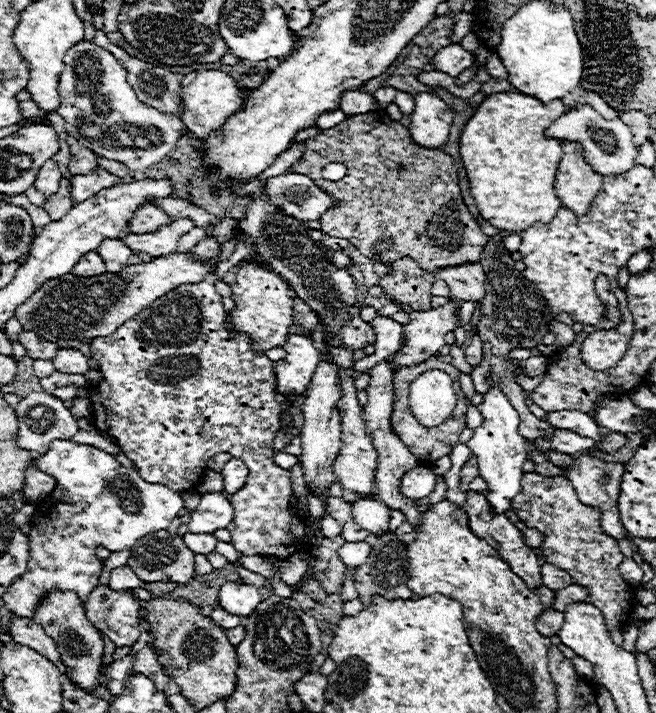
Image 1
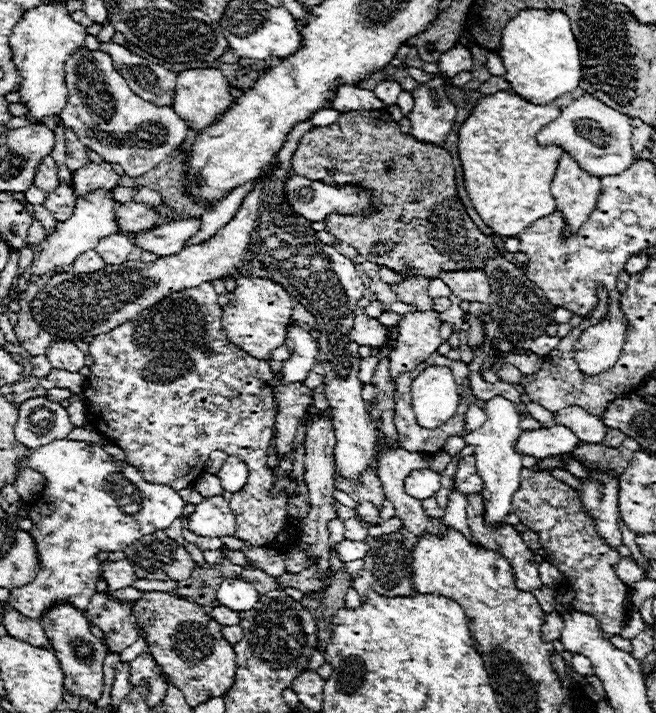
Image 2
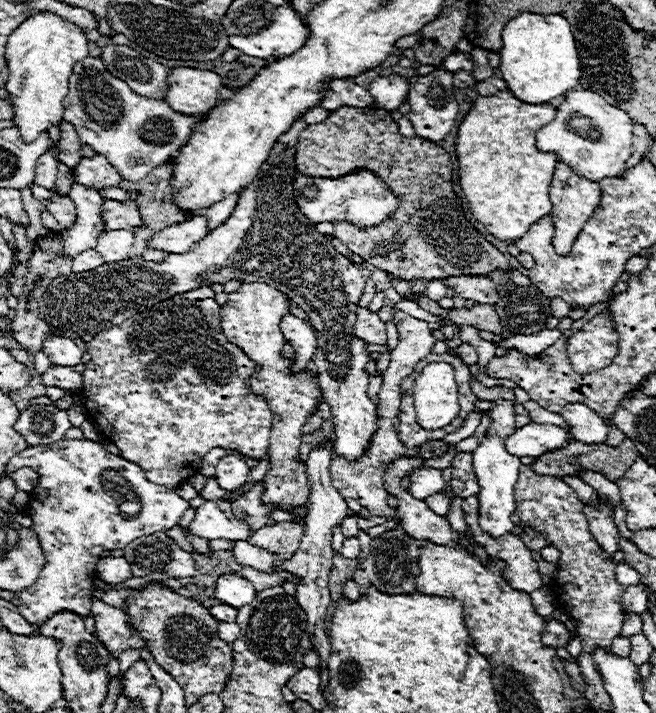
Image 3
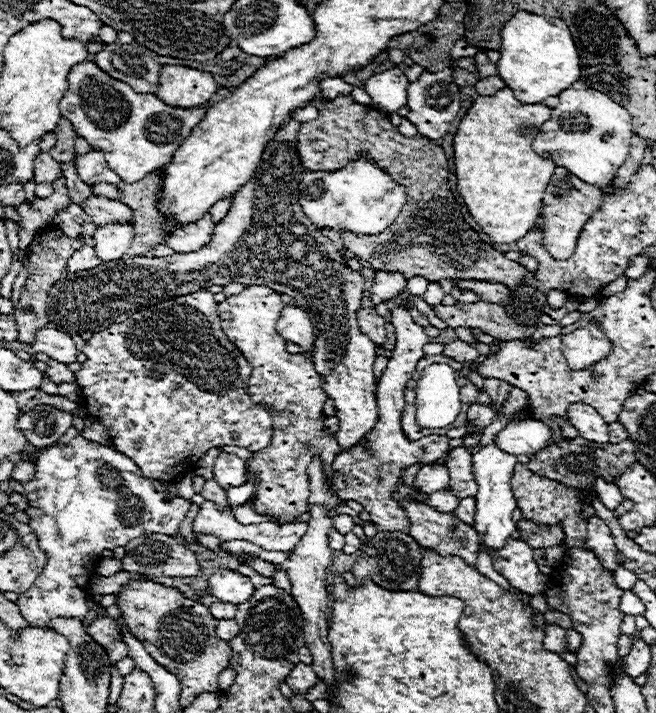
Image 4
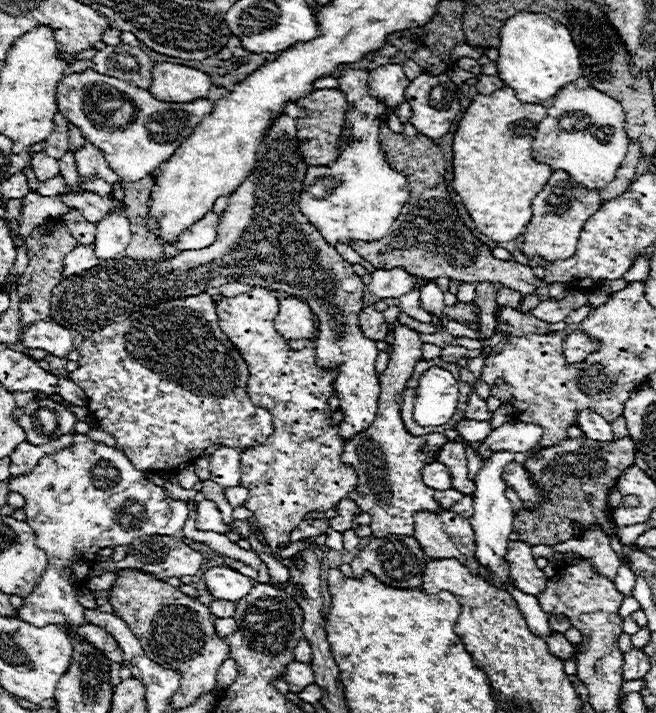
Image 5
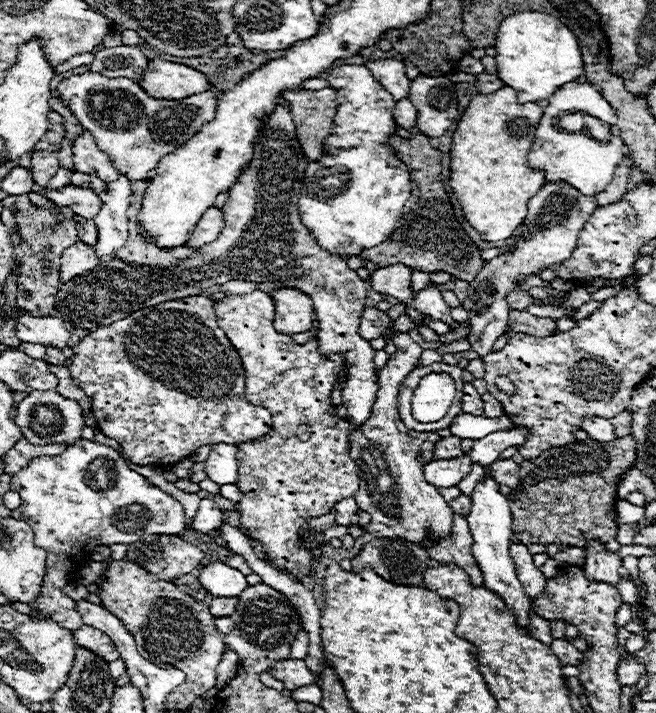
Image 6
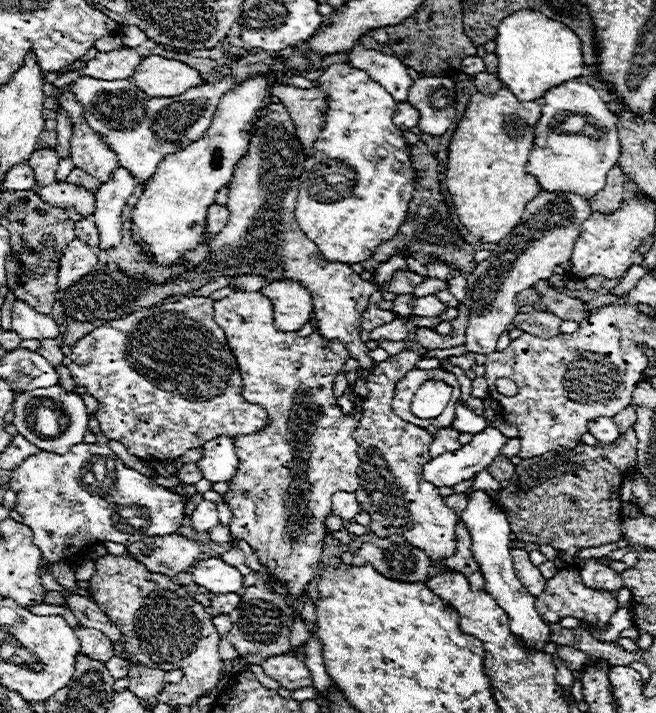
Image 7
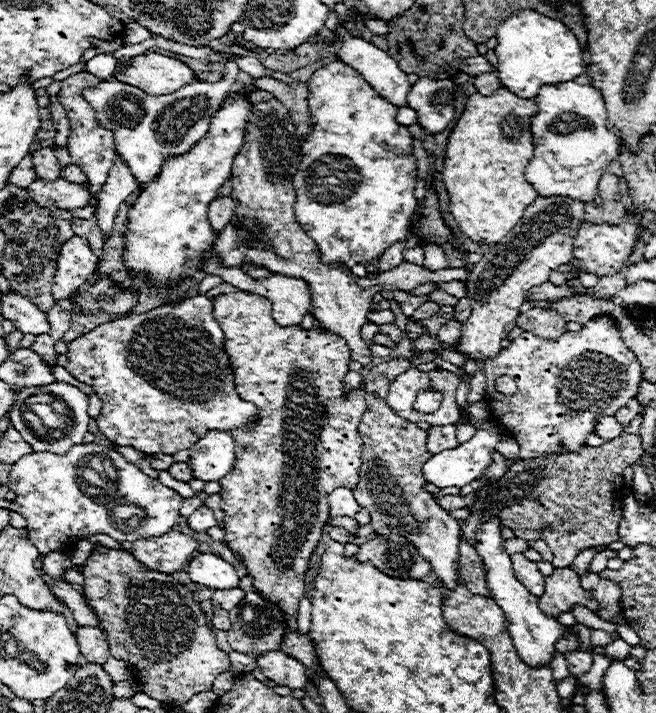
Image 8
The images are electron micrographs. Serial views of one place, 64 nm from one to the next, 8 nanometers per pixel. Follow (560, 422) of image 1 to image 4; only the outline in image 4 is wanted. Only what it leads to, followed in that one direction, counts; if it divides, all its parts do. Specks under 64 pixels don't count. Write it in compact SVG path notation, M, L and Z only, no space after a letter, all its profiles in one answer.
M570 404L568 420L578 430L578 436L590 442L608 442L608 424L588 404Z

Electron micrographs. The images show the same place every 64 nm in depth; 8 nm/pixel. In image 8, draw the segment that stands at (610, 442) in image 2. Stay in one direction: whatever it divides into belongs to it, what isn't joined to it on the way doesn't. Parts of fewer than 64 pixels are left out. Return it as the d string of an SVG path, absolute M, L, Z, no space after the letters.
M632 398L624 408L620 408L620 412L616 412L616 420L620 420L620 424L628 426L638 414L640 414L640 404Z

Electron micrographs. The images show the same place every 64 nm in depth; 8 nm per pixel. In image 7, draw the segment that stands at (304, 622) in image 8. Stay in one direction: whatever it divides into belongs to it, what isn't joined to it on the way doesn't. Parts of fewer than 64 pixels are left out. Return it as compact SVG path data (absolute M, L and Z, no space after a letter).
M296 616L296 620L294 620L294 628L292 628L292 638L290 638L290 644L292 644L292 654L294 654L294 656L296 656L296 652L300 650L300 646L308 640L308 636L310 636L310 632L306 630L304 622Z

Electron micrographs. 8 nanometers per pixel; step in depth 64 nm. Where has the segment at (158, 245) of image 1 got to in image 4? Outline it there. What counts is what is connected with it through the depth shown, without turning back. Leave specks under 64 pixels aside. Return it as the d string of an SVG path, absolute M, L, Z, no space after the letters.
M204 214L196 222L190 222L182 228L174 228L166 236L164 244L168 248L172 248L174 252L190 252L190 250L196 250L196 248L202 248L204 244L208 244L212 230L214 230L214 222L212 222L210 214Z

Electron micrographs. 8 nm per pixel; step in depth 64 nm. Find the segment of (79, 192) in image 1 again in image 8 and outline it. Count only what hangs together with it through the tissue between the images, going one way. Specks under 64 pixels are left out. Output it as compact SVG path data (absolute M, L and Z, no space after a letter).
M78 72L66 80L60 82L60 92L58 92L58 98L60 102L64 104L64 110L68 112L68 118L70 118L70 144L68 144L68 152L70 152L70 158L72 158L72 164L76 164L88 178L90 182L90 192L92 196L96 196L102 188L102 184L106 182L108 178L108 170L114 166L114 158L116 158L116 152L114 152L114 138L112 138L112 132L110 130L104 130L96 124L96 118L94 118L94 112L90 108L88 102L84 102L82 98L82 88L84 84L96 84L96 78L94 76L88 76L88 72Z

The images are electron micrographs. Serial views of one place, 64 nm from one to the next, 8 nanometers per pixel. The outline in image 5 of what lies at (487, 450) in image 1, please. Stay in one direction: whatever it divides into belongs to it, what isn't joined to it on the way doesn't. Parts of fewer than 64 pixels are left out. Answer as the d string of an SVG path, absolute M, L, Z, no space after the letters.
M494 452L490 458L482 460L482 468L476 474L476 492L474 492L474 516L470 520L472 530L476 532L476 558L480 564L488 566L494 572L494 578L488 578L492 584L502 588L502 582L510 582L508 578L508 564L502 560L508 548L510 534L514 532L514 514L512 514L512 502L506 498L506 482L502 480L502 470L514 462L512 452Z

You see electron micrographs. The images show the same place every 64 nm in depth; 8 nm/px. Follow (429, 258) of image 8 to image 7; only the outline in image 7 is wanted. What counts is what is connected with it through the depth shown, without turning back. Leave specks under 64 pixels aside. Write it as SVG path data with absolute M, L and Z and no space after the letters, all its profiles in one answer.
M438 260L432 262L432 264L428 264L426 268L428 268L428 276L430 276L430 278L436 278L436 280L450 280L450 278L456 274L456 272L450 270L444 262L438 262Z

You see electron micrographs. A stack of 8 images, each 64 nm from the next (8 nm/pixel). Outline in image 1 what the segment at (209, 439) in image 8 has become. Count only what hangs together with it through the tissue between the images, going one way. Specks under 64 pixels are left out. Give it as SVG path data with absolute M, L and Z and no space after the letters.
M232 458L224 468L222 468L222 476L224 476L224 492L228 494L236 494L248 478L248 468L242 460Z

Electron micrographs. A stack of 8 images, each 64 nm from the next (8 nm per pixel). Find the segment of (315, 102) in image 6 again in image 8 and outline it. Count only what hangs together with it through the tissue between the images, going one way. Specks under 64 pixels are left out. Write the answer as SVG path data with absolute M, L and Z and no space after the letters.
M258 78L256 84L260 90L274 94L286 106L288 114L292 116L292 122L296 124L296 134L300 138L306 138L312 132L306 84L284 84L274 78Z

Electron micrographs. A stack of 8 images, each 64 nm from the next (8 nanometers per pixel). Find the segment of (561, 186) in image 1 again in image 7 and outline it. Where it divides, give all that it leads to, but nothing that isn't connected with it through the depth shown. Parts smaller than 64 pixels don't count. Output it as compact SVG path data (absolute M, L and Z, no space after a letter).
M540 190L538 196L526 204L524 220L516 228L512 228L510 236L492 244L492 248L488 248L488 250L492 250L494 254L488 260L480 262L476 266L476 270L466 278L468 286L466 286L464 304L470 308L468 310L470 316L468 316L468 330L466 330L464 346L468 352L476 352L476 354L496 352L496 342L498 342L500 334L508 330L514 316L518 314L518 308L514 306L516 294L522 292L524 288L530 288L536 280L548 280L556 266L566 264L570 260L576 238L578 238L578 230L580 230L582 222L588 220L590 214L592 214L592 208L590 208L588 200L574 194L574 192L544 192L544 190Z

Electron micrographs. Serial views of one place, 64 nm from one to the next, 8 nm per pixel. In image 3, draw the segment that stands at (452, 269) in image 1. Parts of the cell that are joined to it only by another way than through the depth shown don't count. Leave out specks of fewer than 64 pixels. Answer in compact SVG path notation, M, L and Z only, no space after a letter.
M448 276L444 282L454 288L462 298L470 298L478 304L496 304L498 290L486 276Z

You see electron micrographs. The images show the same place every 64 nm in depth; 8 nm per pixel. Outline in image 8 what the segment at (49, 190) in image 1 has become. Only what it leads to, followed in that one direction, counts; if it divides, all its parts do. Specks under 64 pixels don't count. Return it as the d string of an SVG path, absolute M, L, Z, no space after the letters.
M42 148L42 150L32 152L32 166L40 180L52 182L52 180L60 178L60 166L58 166L58 160L56 160L52 148Z

